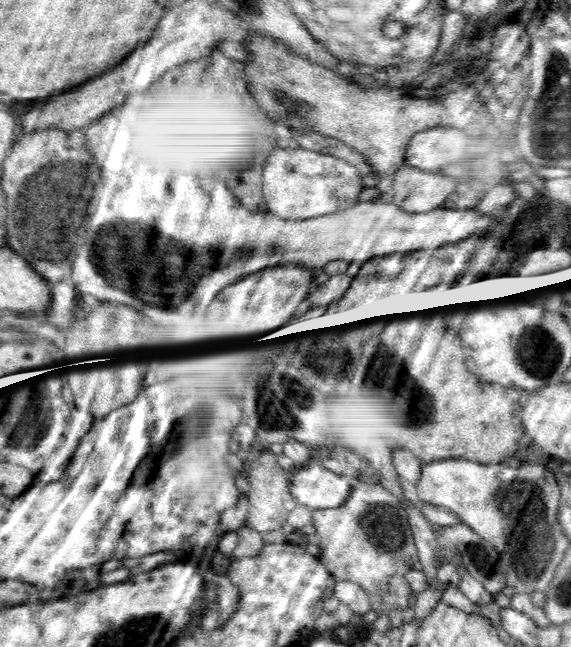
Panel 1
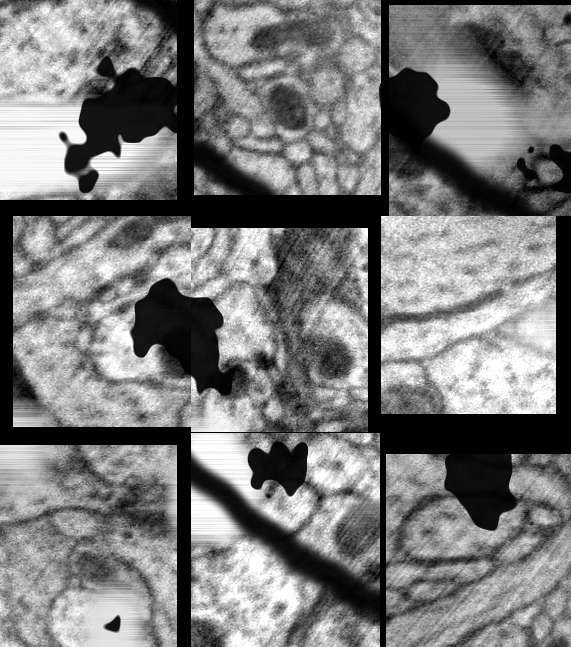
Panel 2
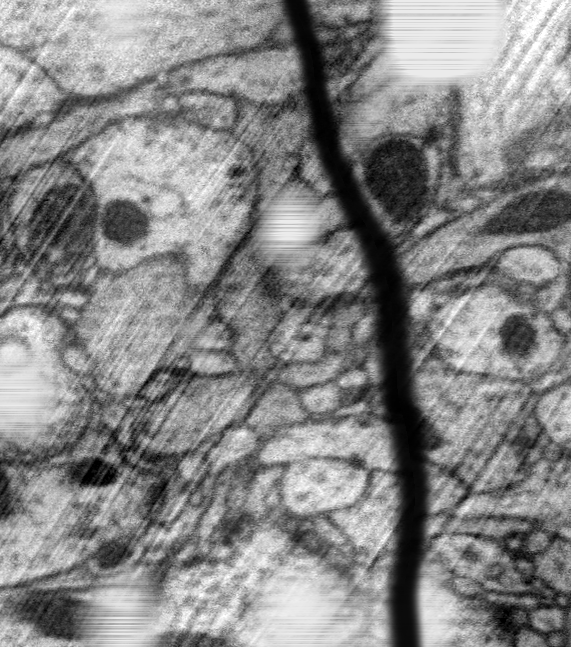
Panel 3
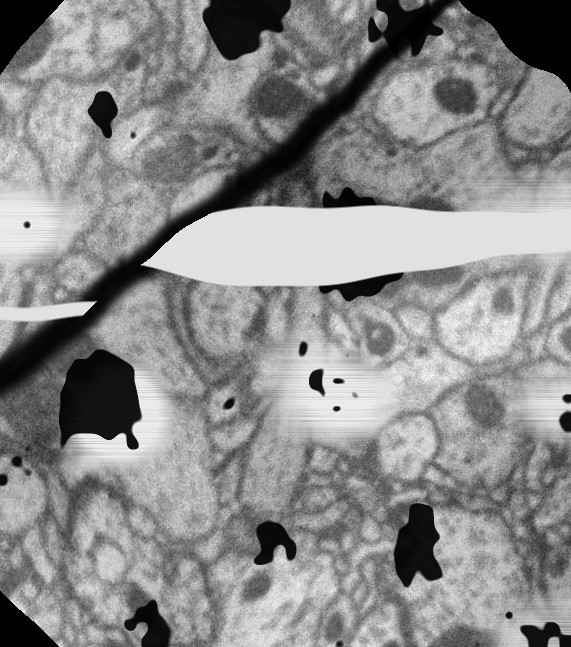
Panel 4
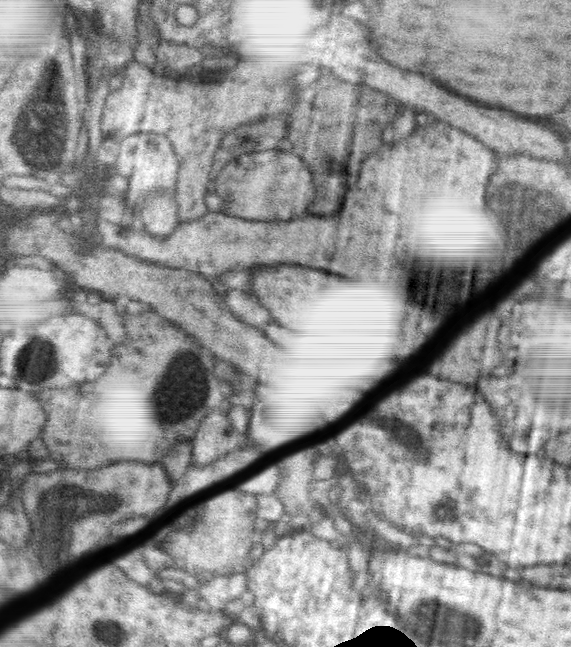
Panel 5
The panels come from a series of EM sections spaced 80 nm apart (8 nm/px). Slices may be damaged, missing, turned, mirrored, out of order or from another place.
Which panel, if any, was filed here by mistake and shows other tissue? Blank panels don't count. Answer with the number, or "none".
none

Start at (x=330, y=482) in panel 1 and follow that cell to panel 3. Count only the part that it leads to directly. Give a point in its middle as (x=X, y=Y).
(x=316, y=487)

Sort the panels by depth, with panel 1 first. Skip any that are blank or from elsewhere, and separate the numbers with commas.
1, 5, 2, 4, 3

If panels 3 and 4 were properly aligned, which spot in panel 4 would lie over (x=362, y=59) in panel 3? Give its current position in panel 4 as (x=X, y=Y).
(x=172, y=57)

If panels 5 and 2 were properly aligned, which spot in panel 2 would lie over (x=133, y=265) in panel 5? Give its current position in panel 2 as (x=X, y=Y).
(x=65, y=267)

